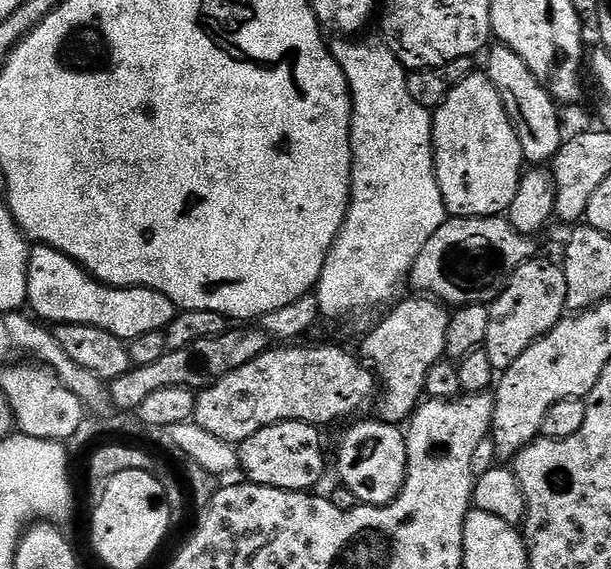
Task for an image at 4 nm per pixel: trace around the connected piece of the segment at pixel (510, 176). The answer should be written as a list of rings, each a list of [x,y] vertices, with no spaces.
[[[484,73],[464,77],[448,93],[448,97],[433,112],[434,120],[434,172],[444,197],[444,205],[451,216],[459,219],[493,219],[509,212],[512,197],[524,174],[524,160],[520,137],[512,129],[512,121],[496,93],[496,85]]]

